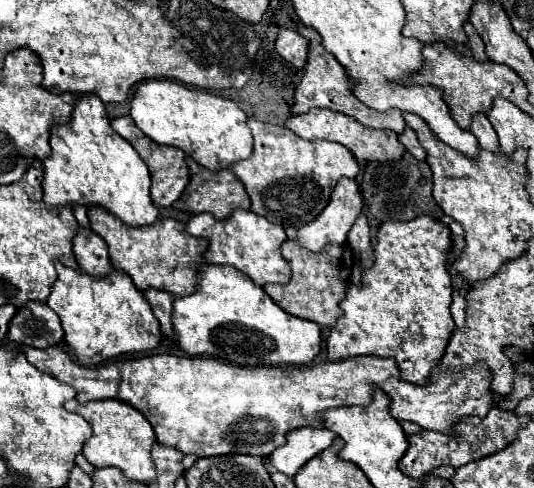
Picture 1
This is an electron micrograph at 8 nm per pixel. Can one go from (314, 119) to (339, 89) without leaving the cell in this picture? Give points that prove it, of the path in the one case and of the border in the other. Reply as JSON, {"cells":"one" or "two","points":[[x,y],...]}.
{"cells":"two","points":[[292,115],[307,113],[311,108],[334,110],[351,116],[351,118],[360,122],[363,126],[367,126],[367,128],[392,130],[398,135]]}

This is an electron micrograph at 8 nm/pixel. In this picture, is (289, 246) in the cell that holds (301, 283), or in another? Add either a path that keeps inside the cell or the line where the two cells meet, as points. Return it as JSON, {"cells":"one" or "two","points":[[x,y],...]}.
{"cells":"one","points":[[297,265]]}

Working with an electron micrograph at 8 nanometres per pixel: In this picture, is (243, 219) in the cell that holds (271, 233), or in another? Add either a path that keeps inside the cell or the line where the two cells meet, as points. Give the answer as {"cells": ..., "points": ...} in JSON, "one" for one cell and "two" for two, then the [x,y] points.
{"cells":"one","points":[[270,234]]}

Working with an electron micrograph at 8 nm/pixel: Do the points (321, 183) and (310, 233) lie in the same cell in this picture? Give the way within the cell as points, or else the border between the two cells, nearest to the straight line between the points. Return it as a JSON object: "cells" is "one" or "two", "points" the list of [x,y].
{"cells":"two","points":[[298,229],[301,229],[305,224],[310,224],[325,209],[335,186],[342,177],[355,179]]}

